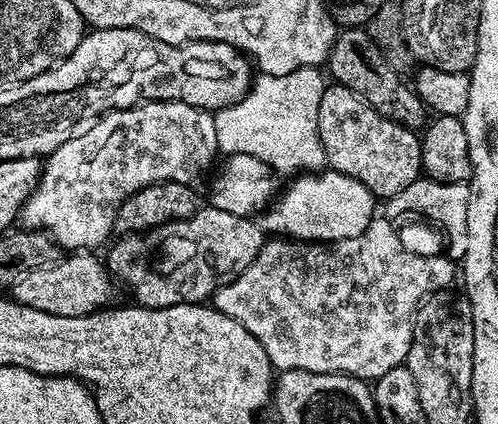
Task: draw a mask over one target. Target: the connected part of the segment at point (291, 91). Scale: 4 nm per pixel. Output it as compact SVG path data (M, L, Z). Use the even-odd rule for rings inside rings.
M319 67L293 69L284 75L254 76L247 95L214 112L217 145L224 156L248 154L257 157L276 172L318 173L327 167L327 154L317 129L317 109L325 80Z

